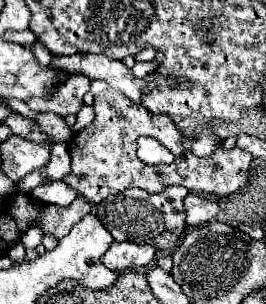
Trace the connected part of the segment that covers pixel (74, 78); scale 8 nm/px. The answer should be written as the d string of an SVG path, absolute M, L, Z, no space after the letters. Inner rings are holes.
M69 75L59 87L53 89L51 101L45 101L41 105L31 105L37 111L53 111L61 117L77 115L81 111L83 95L89 91L91 79L85 75Z

